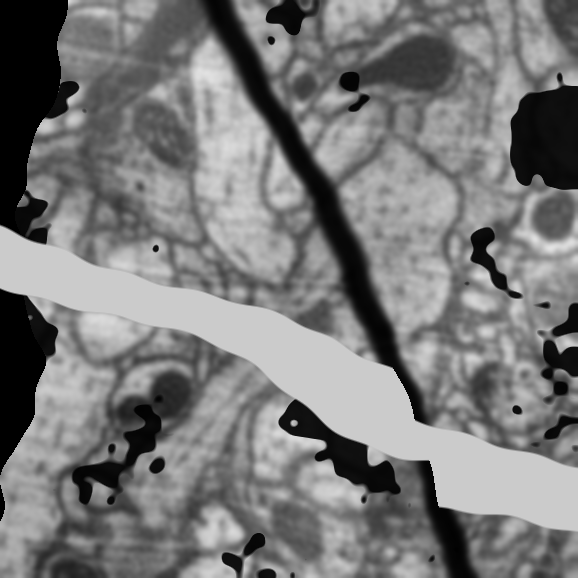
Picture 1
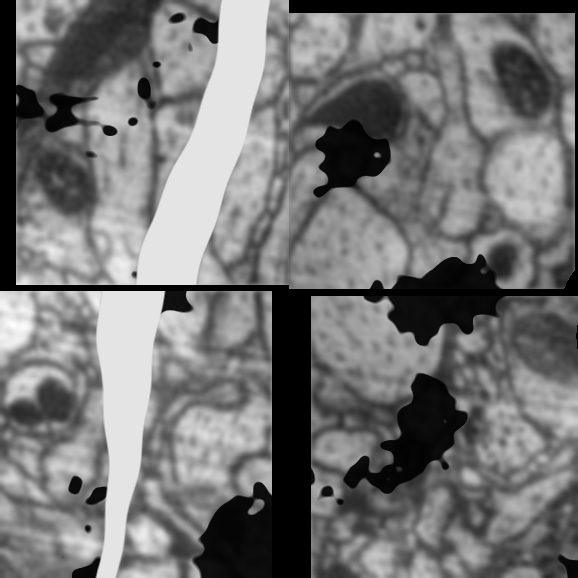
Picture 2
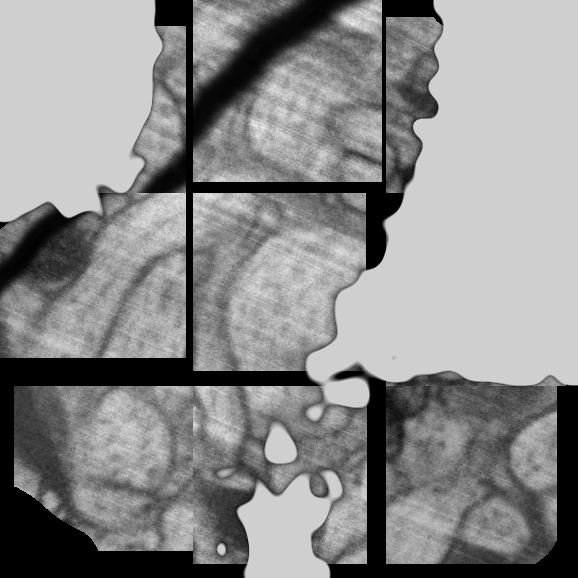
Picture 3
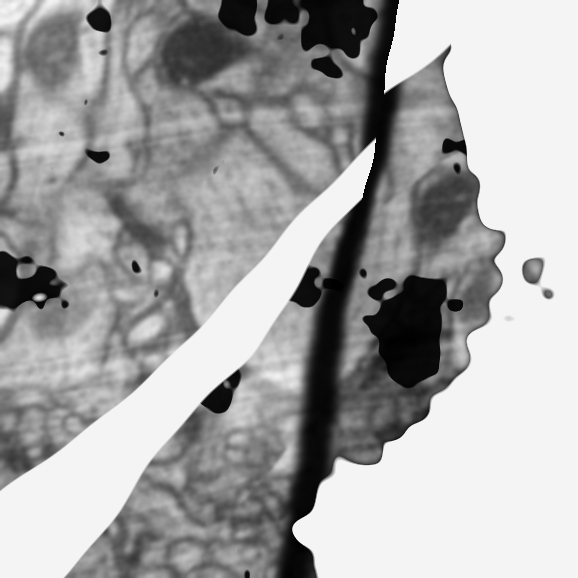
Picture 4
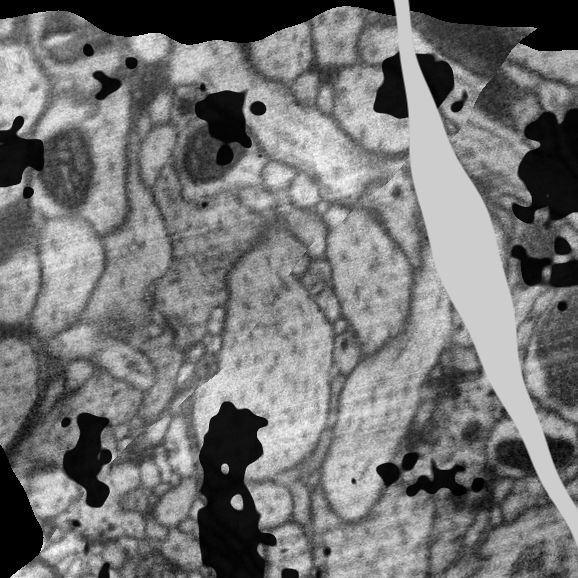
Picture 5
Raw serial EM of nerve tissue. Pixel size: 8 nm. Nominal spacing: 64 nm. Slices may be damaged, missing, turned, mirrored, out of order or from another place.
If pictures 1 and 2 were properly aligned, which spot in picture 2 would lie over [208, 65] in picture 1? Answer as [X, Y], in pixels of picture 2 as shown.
[98, 106]

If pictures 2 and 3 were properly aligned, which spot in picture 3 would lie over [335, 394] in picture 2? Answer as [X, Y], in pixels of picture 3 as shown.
[302, 217]

